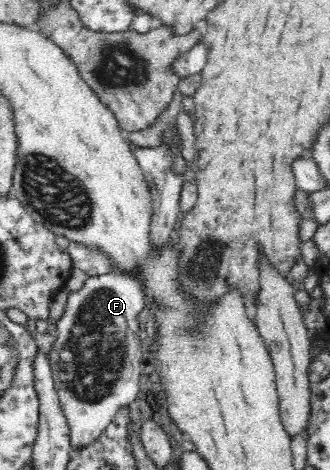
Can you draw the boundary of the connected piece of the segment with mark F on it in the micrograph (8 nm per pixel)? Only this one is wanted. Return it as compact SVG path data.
M110 271L109 273L104 273L98 276L89 276L87 280L83 283L83 286L78 291L72 291L68 293L67 303L65 305L65 310L61 317L58 319L57 323L57 334L55 342L53 343L52 349L49 353L49 362L54 382L54 387L56 394L58 395L61 410L65 415L65 420L67 420L68 425L68 445L70 445L70 451L79 451L87 445L91 445L95 439L100 436L100 433L107 427L107 424L113 421L113 417L123 408L128 407L139 392L139 363L142 361L142 343L139 338L139 313L143 309L142 300L142 285L140 281L130 275L130 273L121 273L117 271Z

